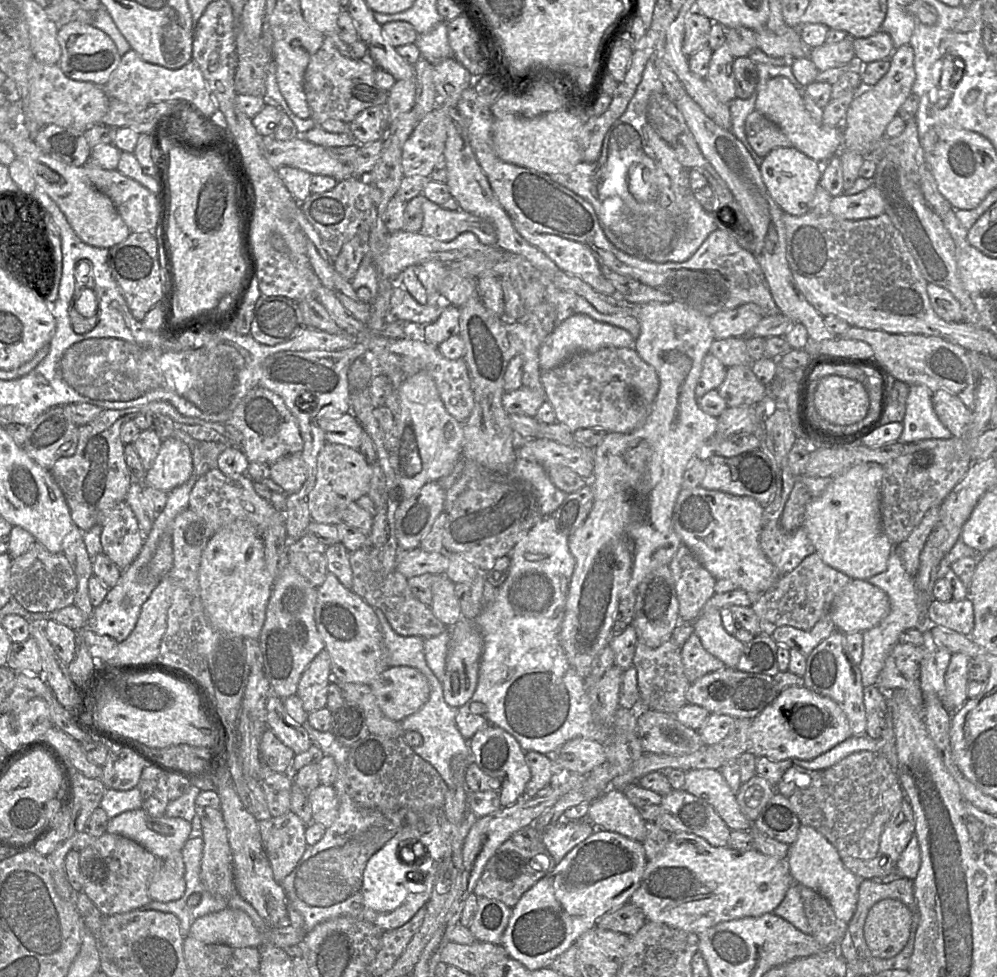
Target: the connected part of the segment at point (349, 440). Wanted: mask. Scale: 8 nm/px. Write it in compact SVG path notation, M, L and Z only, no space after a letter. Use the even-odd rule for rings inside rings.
M347 413L338 418L321 418L318 424L324 432L326 443L359 448L364 429L354 414Z

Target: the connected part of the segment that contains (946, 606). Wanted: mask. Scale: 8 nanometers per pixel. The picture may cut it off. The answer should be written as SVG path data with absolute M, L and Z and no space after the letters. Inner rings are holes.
M969 599L948 602L932 600L927 607L927 620L930 624L946 627L964 636L974 627L974 610Z

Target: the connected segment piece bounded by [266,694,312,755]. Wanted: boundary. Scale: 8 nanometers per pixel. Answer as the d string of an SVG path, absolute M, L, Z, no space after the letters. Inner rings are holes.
M276 694L270 695L266 702L267 726L295 755L305 752L312 745L304 726L291 718Z

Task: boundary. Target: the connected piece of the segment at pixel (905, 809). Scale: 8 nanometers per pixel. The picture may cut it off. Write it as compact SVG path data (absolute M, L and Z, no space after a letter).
M903 798L894 809L879 841L879 855L896 863L914 835L915 819L912 806Z

